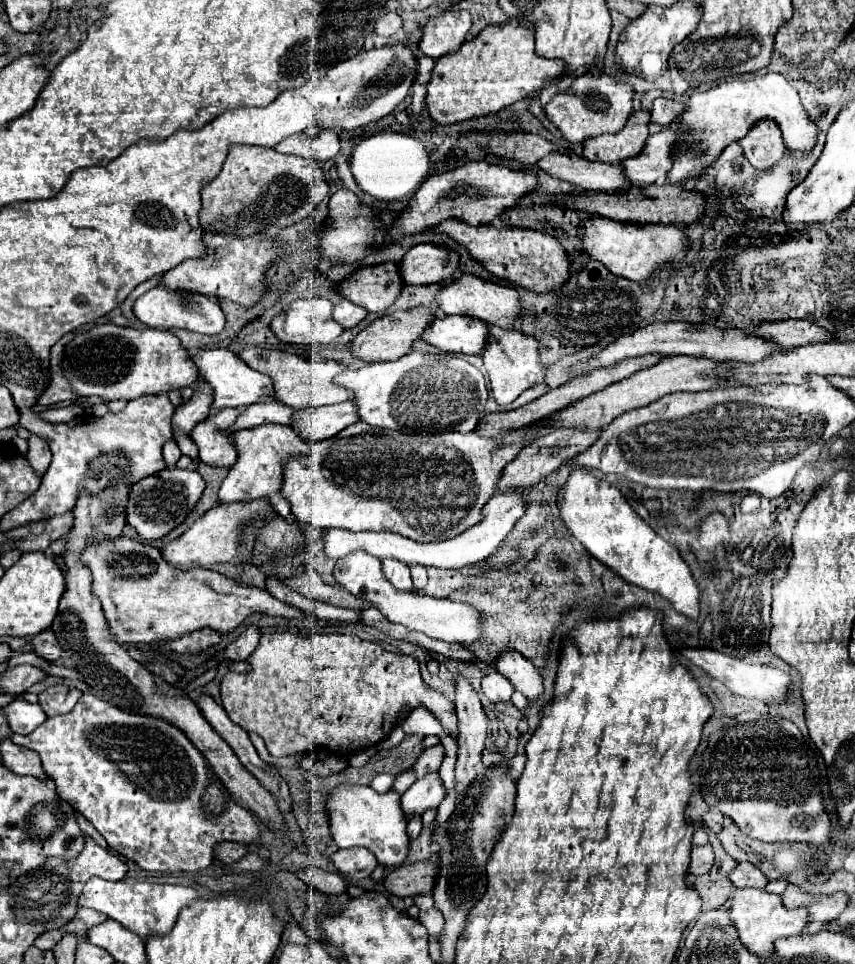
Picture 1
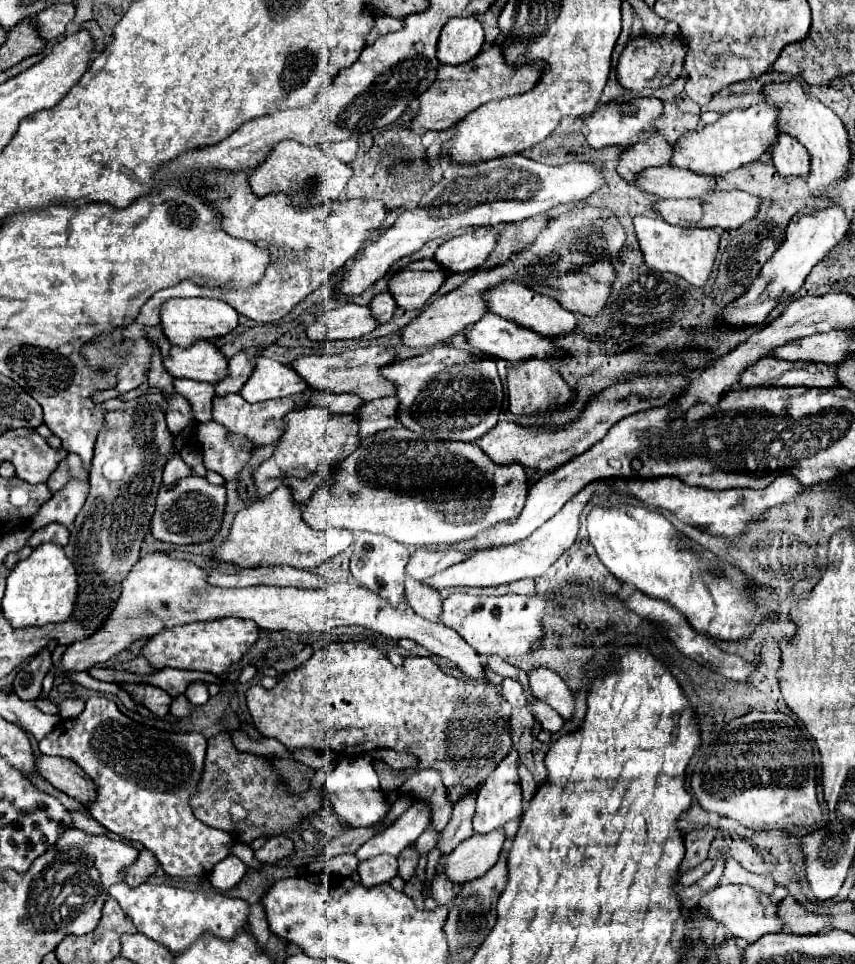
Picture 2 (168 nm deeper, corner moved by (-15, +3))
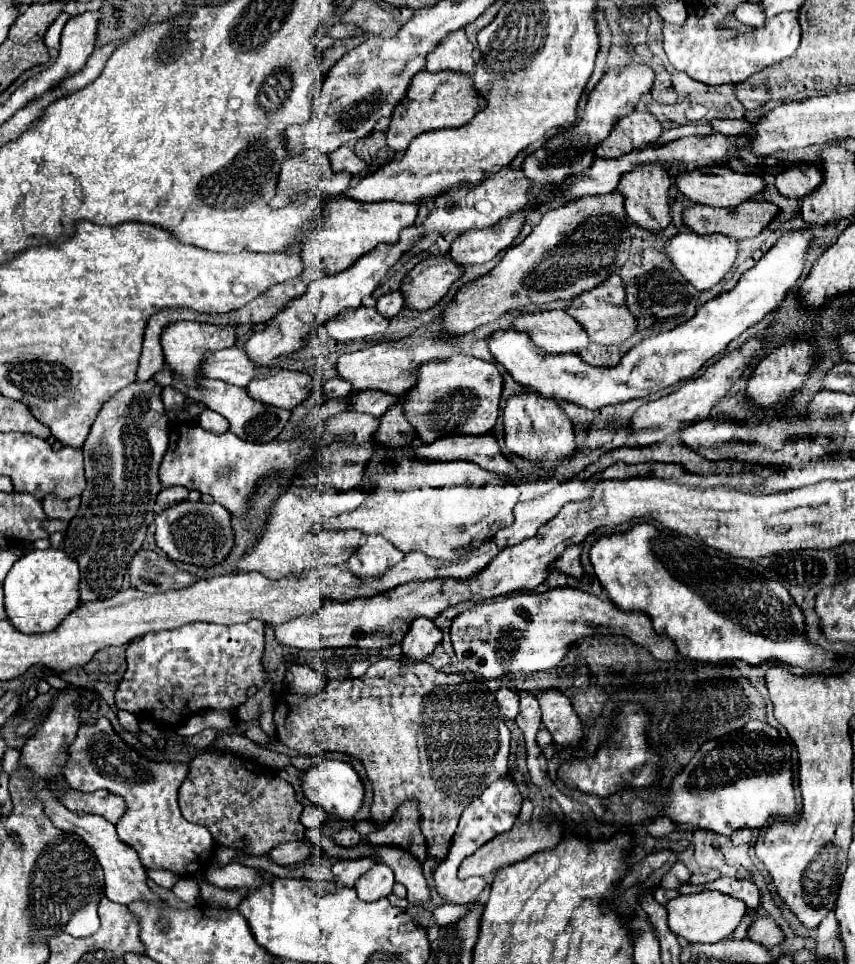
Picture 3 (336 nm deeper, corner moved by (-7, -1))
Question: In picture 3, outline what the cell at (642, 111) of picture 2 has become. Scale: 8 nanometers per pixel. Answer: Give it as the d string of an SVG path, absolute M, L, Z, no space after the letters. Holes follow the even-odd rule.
M634 111L622 117L614 125L610 137L602 141L600 147L596 149L596 157L604 157L604 159L622 157L634 149L656 143L660 135L662 135L662 127L652 113Z

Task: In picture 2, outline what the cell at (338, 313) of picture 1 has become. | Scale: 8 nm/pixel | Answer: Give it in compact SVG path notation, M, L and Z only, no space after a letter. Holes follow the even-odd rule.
M380 293L376 295L372 301L370 301L370 311L372 311L372 317L378 319L378 323L388 323L392 319L392 313L396 309L396 301L392 299L390 293Z

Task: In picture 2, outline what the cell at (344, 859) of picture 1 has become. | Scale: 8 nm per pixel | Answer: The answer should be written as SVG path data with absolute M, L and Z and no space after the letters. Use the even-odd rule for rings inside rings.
M376 855L376 859L366 859L358 865L360 883L364 887L372 887L378 883L388 883L398 873L396 857L392 855Z

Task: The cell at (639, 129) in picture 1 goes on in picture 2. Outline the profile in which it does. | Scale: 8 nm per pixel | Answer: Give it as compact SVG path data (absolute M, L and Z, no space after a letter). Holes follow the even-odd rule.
M646 133L644 139L626 147L620 153L620 163L616 167L618 175L628 183L634 183L636 175L646 167L666 165L672 157L672 145L658 133Z

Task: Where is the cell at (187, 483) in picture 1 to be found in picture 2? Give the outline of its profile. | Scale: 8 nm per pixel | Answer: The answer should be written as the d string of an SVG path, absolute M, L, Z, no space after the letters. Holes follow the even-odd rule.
M190 475L188 479L180 479L172 487L160 487L156 497L156 511L152 517L152 535L158 541L188 545L210 539L218 529L224 515L226 489L224 485L212 485L206 477Z

